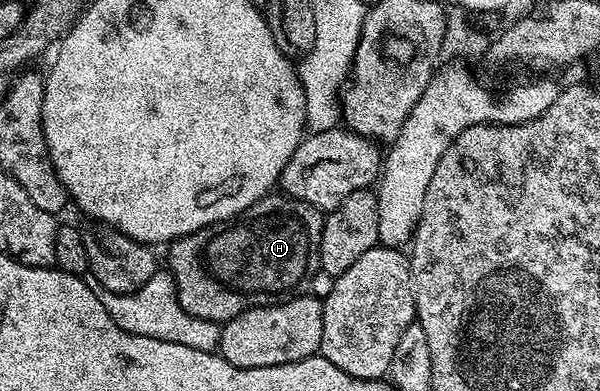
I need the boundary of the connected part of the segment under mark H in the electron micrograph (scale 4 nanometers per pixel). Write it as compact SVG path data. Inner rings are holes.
M273 191L259 198L255 204L238 213L236 217L221 221L218 225L209 225L168 242L169 265L167 271L172 275L177 288L177 298L184 309L208 321L224 323L250 305L267 305L292 294L299 285L304 286L319 270L319 243L325 226L322 210L308 205L300 197L286 197ZM209 272L213 277L205 277L193 285L193 277L201 277Z

